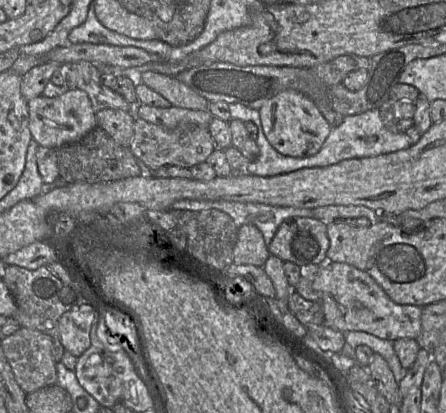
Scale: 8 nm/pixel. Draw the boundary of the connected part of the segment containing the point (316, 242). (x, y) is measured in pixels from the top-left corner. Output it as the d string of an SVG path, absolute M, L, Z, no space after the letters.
M313 217L287 219L268 246L270 255L298 266L325 263L328 249L327 223Z

